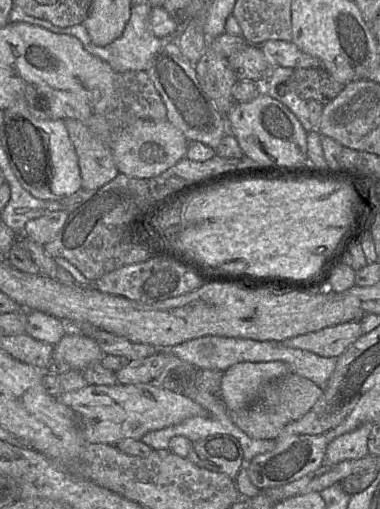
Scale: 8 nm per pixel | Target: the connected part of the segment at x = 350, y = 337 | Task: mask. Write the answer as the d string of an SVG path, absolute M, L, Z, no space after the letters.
M347 322L282 341L289 348L307 350L321 357L339 358L363 335L359 322Z

